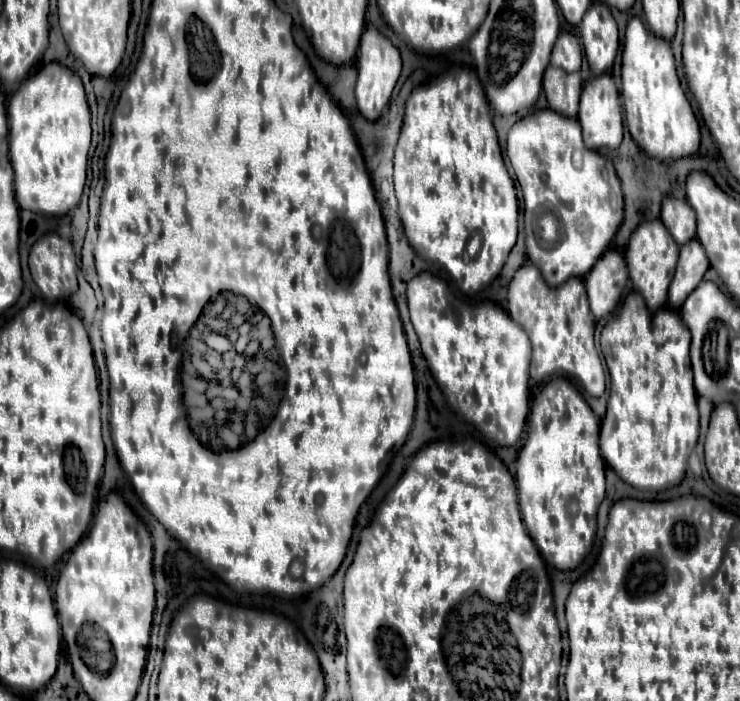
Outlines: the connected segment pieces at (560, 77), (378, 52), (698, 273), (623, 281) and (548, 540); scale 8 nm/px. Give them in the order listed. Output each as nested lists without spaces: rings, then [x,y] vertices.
[[[549,66],[545,70],[543,90],[549,102],[549,108],[561,112],[563,116],[577,116],[577,100],[581,96],[583,80],[579,74],[569,74],[561,68]]]
[[[367,28],[361,36],[359,44],[359,64],[357,64],[357,86],[355,86],[355,96],[357,96],[357,108],[367,120],[379,120],[381,114],[385,112],[391,92],[397,84],[397,78],[401,74],[401,56],[399,50],[375,28]]]
[[[691,240],[689,244],[681,246],[679,264],[677,264],[673,282],[669,286],[669,308],[671,310],[681,308],[681,304],[685,302],[685,296],[689,296],[693,288],[697,288],[707,268],[709,268],[709,260],[697,240]]]
[[[615,250],[605,252],[597,260],[593,270],[585,276],[589,306],[597,320],[609,316],[617,308],[621,294],[627,288],[627,282],[629,276],[623,256]]]
[[[555,378],[537,394],[515,482],[523,524],[543,560],[557,570],[577,568],[597,532],[597,508],[605,498],[605,462],[599,454],[599,418],[569,380]]]

